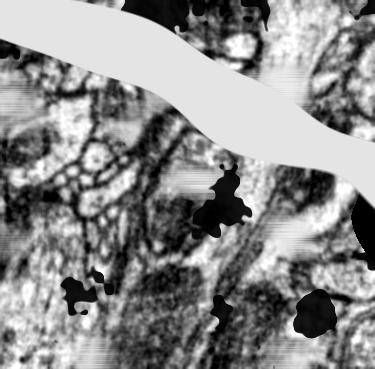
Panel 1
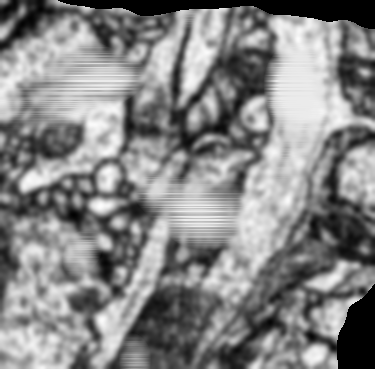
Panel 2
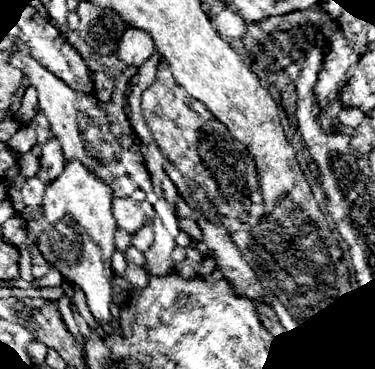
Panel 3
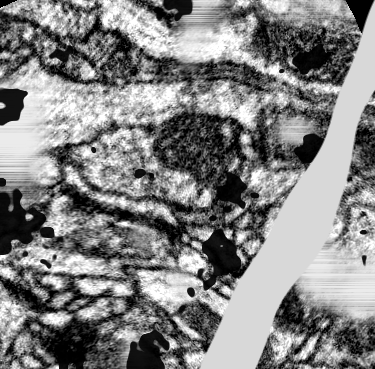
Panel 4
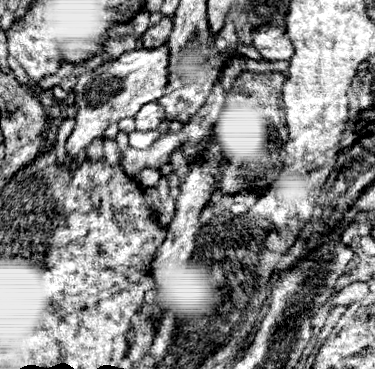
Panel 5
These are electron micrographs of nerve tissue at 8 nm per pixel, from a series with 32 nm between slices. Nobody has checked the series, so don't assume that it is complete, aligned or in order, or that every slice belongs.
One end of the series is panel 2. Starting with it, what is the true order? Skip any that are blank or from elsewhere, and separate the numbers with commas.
2, 5, 3, 1, 4

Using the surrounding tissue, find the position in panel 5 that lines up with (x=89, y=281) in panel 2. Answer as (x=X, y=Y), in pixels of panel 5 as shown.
(x=143, y=227)

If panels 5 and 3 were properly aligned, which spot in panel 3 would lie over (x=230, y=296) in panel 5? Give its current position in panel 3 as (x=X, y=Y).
(x=314, y=270)

